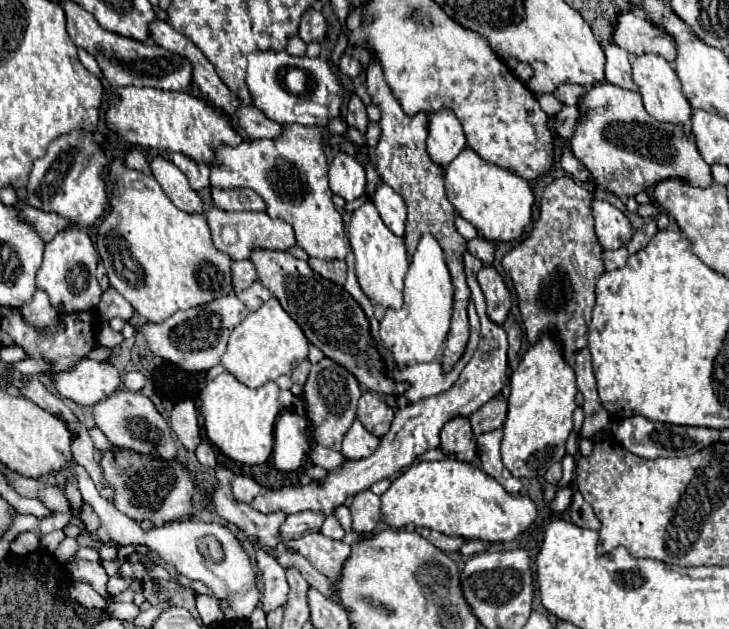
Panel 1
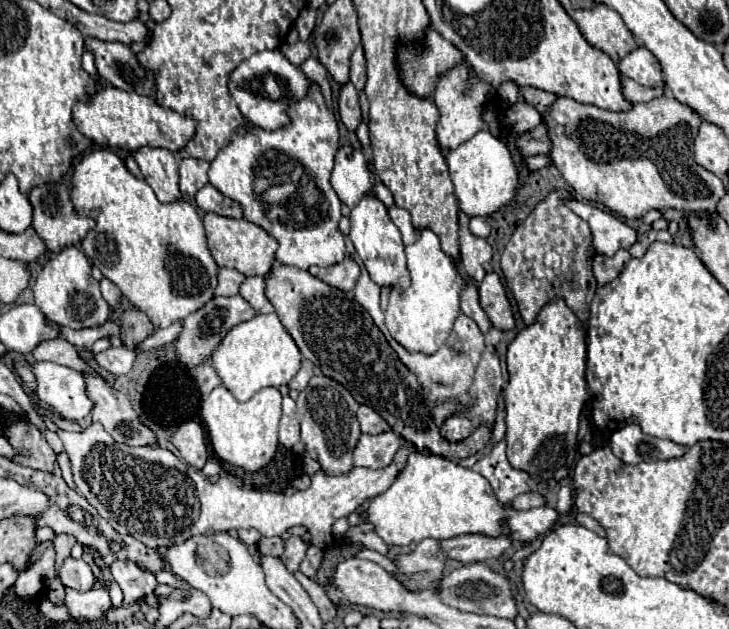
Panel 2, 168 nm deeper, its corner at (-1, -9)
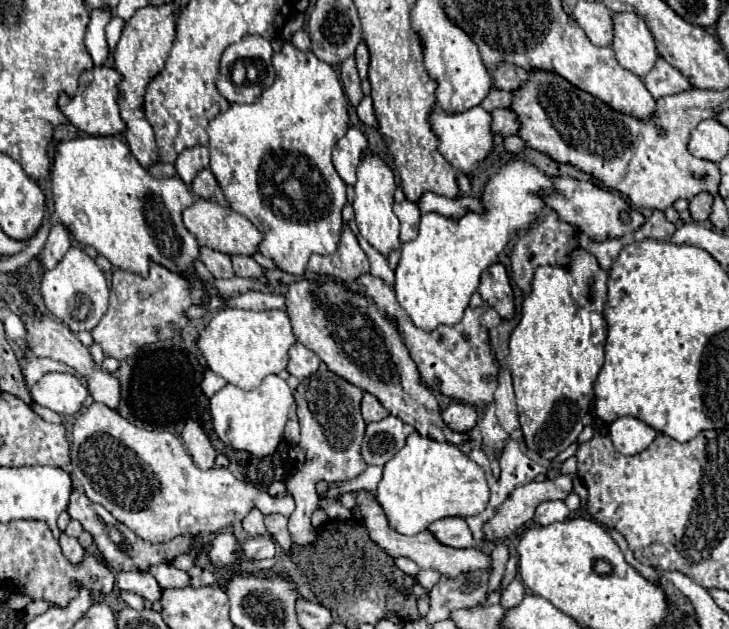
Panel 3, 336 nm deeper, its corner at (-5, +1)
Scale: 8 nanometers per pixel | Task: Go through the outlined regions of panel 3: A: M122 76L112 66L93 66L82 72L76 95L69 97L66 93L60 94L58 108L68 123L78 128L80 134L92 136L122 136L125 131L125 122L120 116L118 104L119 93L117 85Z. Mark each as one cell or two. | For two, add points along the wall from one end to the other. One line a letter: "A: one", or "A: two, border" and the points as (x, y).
A: one

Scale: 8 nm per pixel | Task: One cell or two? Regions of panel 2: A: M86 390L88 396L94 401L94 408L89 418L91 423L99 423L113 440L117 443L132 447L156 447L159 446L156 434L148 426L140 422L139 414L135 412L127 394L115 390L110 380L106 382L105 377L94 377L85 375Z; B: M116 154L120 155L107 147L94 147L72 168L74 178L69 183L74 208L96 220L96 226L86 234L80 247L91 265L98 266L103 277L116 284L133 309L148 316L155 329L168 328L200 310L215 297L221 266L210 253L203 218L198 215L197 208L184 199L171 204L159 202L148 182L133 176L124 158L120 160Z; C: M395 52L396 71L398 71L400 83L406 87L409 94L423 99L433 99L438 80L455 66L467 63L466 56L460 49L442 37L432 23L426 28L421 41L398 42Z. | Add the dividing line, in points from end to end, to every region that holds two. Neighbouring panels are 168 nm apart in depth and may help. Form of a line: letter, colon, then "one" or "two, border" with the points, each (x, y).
A: one
B: one
C: one

